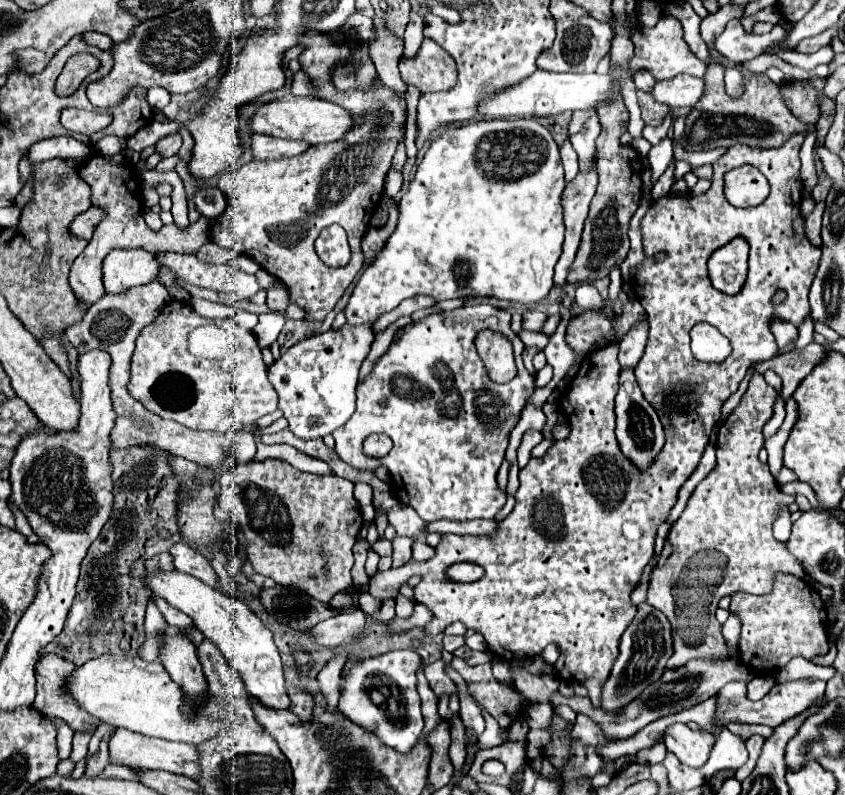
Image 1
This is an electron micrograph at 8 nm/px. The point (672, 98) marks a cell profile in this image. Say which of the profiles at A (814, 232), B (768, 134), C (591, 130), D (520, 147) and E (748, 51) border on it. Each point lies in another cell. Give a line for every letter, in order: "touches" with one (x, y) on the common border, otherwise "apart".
A: apart
B: touches (702, 93)
C: apart
D: apart
E: apart

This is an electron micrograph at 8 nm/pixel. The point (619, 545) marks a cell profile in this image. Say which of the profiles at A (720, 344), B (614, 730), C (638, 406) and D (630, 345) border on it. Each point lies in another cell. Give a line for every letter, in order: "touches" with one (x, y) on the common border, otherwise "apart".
A: touches (719, 333)
B: touches (591, 702)
C: touches (617, 438)
D: touches (645, 344)

